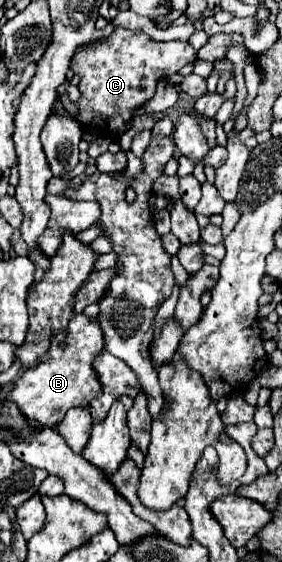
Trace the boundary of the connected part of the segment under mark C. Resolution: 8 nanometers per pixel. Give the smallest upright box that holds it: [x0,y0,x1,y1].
[71,27,197,135]

